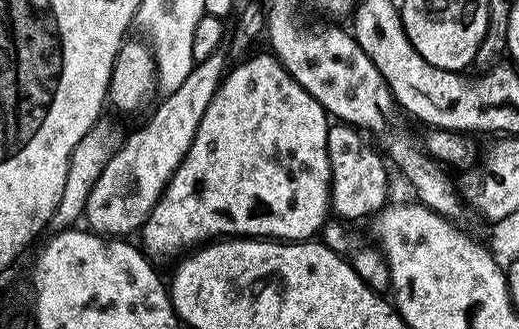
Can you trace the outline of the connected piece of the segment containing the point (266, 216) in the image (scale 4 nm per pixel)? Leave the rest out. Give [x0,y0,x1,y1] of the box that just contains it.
[140,54,332,257]

